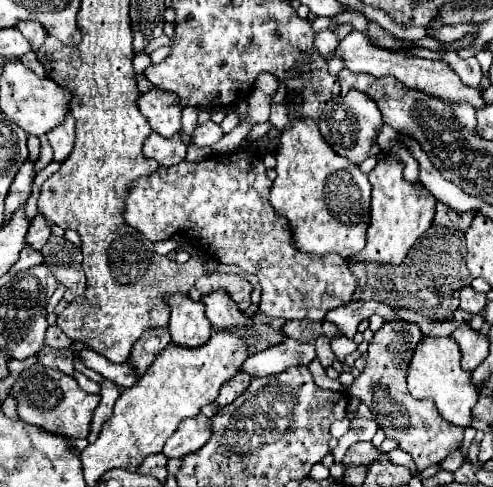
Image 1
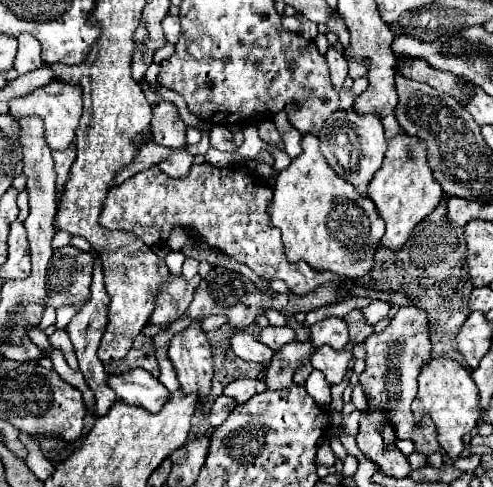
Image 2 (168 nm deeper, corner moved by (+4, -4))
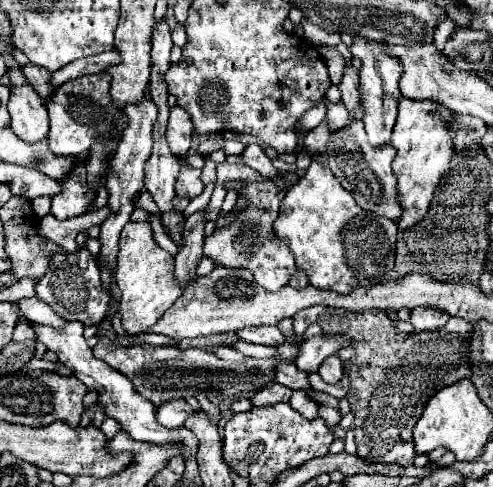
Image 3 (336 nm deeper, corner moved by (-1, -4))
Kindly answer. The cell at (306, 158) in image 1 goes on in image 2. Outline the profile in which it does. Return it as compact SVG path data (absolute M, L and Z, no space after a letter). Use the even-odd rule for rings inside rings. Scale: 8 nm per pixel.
M305 134L301 144L303 154L277 174L269 224L281 230L285 256L291 262L305 260L315 270L329 270L349 280L363 278L371 272L373 256L383 238L383 218L369 198L361 198L351 184L331 172L315 136Z

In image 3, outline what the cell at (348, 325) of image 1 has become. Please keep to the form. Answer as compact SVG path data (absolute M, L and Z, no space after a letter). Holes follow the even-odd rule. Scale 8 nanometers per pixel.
M320 334L304 340L300 344L300 356L296 358L296 366L304 372L314 372L320 368L326 356L336 354L342 348L348 348L350 340L344 334Z

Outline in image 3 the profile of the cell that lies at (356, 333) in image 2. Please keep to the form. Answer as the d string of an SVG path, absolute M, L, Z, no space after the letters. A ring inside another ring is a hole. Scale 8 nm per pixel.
M328 306L300 310L292 322L298 340L302 340L304 326L310 326L312 322L320 324L326 334L346 334L352 340L356 354L352 360L344 362L344 368L350 374L350 390L346 398L356 414L352 422L358 446L356 454L368 462L410 466L416 456L412 428L420 418L428 396L432 396L436 388L444 388L468 376L468 342L472 324L458 320L456 326L446 324L434 332L400 334L392 328L386 312L378 308L350 312Z

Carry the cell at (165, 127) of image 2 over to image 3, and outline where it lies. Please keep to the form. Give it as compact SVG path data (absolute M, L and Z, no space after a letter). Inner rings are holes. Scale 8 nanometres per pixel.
M174 106L170 108L170 120L168 120L168 130L166 130L166 140L172 150L172 154L182 156L190 150L192 146L192 120L184 108Z

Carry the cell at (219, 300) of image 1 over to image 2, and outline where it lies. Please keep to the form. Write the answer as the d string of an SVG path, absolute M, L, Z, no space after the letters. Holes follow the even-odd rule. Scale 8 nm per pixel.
M237 330L233 334L231 346L233 346L233 350L239 358L249 360L249 362L257 362L257 364L263 364L263 366L271 364L271 356L275 356L275 350L267 348L255 336L251 336L247 332L241 332L241 330Z

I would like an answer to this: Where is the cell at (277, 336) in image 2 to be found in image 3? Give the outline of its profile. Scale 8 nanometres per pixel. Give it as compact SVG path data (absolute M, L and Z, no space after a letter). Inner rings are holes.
M258 326L258 328L242 328L236 332L240 340L254 342L254 344L264 344L264 346L280 346L286 338L276 326Z

